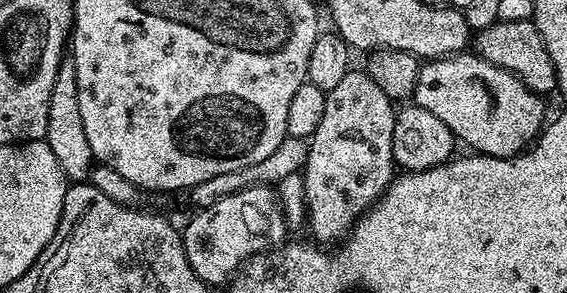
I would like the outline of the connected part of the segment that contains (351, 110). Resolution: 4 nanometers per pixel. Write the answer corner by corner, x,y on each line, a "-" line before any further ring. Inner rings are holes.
351,69
347,71
336,89
326,92
326,100
324,101
324,118
320,120
320,125
316,125
316,133
310,136
308,146
306,149
306,163
305,168
301,172
300,179
302,179
302,191
306,194
306,219
310,222
310,231
315,235
313,238
322,245
334,245
349,235
351,229
354,227
355,221
369,209
374,206
378,199
386,192
387,187
390,186
391,179
396,175
396,164
394,161
394,154
392,153
392,133
394,132
394,116
396,114
395,104
381,91
380,85
376,85
376,81
372,81
372,77
367,75
365,70

